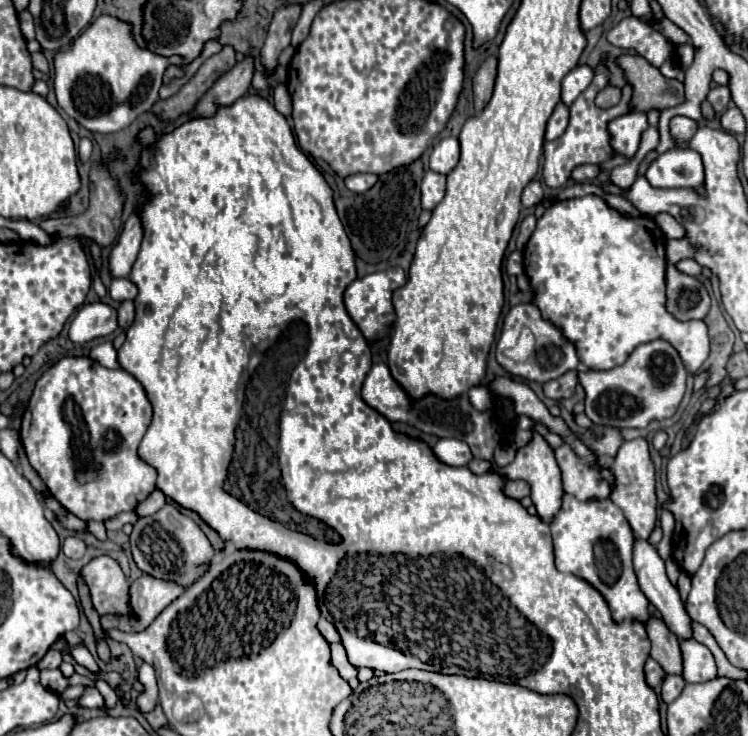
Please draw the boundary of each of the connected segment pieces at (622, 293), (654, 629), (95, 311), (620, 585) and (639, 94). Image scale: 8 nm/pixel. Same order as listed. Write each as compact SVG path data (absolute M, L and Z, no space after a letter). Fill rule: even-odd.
M584 196L584 198L572 198L572 200L556 200L550 208L546 208L544 216L538 220L536 224L536 230L532 232L526 248L524 248L524 268L526 268L526 274L532 282L532 288L536 292L534 296L534 304L540 308L542 316L546 320L550 320L554 326L562 328L564 336L576 346L576 354L580 358L580 362L588 368L588 370L610 370L614 366L620 366L626 362L628 354L632 354L632 350L638 346L638 344L644 344L644 342L652 342L652 340L666 340L670 342L672 346L676 346L686 370L690 374L696 374L700 370L700 366L704 364L704 360L708 358L708 352L710 352L710 338L708 338L708 328L704 322L700 320L690 320L690 322L678 322L674 320L664 304L666 304L666 284L664 284L664 272L666 272L666 238L664 238L664 232L660 230L660 226L656 226L654 218L652 216L624 216L620 214L618 210L610 208L604 198L600 196Z
M658 618L646 622L646 632L652 642L650 656L662 666L666 674L682 674L682 654L678 638Z
M104 302L86 304L76 312L70 324L70 340L72 342L90 342L94 338L112 334L116 328L118 328L116 308Z
M564 494L562 508L556 520L550 524L552 538L554 538L554 554L556 554L556 568L560 572L570 572L590 586L594 586L612 612L614 622L636 620L646 622L648 614L648 600L642 594L634 568L632 568L632 546L634 546L634 532L624 518L624 512L610 500L588 500L578 502L570 494Z
M622 54L616 58L624 70L626 84L632 88L630 110L648 112L654 106L676 106L684 100L684 86L676 80L664 80L658 68L638 54Z

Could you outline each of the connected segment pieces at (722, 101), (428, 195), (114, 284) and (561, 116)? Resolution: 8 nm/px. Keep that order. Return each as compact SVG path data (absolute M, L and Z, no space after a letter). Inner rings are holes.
M716 86L716 88L712 88L706 100L712 104L712 108L716 112L724 112L728 102L730 102L730 90L728 90L728 86Z
M428 170L422 180L422 208L432 210L446 194L446 178Z
M116 278L116 280L112 280L108 292L110 292L112 300L118 300L118 302L122 302L122 300L134 300L136 294L138 294L136 284L130 282L128 278Z
M562 102L554 108L550 120L548 120L548 126L546 126L546 140L556 140L568 126L568 106L564 106Z

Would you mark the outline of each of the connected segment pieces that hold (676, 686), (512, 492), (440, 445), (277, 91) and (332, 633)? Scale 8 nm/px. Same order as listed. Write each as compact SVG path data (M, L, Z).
M666 676L664 684L662 684L662 694L660 694L662 700L666 704L670 704L672 700L676 700L680 696L680 692L682 692L684 686L686 686L686 682L684 682L682 676Z
M510 480L510 482L506 482L504 484L504 494L508 496L508 498L514 498L514 500L522 500L524 496L528 496L530 494L530 486L526 484L526 482L522 482L522 480Z
M440 438L432 450L436 458L448 466L466 466L472 460L468 444L456 438Z
M278 84L274 88L274 106L284 116L290 116L290 112L292 112L292 100L290 100L288 88L284 84Z
M322 618L322 620L318 622L318 630L320 630L320 634L322 634L328 642L340 642L340 634L336 634L336 628L334 628L332 622L328 622L326 618Z

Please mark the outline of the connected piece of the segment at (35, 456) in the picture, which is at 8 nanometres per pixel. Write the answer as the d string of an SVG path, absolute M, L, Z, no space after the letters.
M62 358L36 382L22 418L22 444L30 466L40 474L50 494L82 520L110 520L136 506L156 488L156 468L138 456L138 444L152 422L152 404L144 386L126 370L104 368L96 360Z

